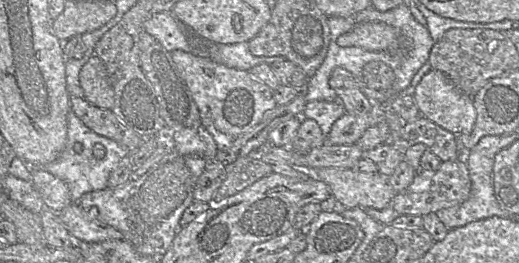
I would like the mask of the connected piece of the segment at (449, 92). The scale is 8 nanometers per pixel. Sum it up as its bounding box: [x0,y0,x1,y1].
[412,69,476,133]

